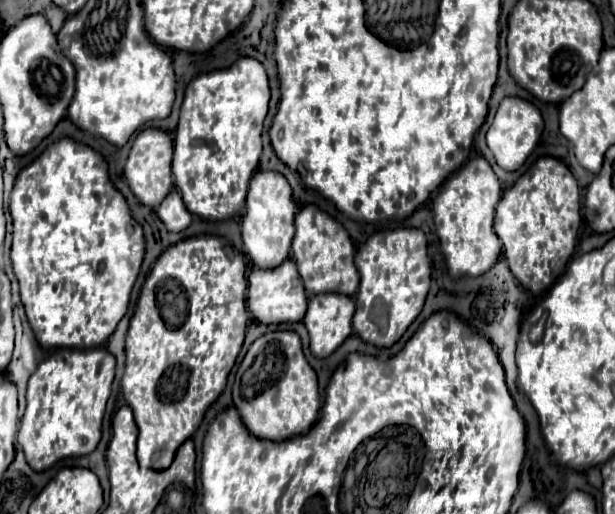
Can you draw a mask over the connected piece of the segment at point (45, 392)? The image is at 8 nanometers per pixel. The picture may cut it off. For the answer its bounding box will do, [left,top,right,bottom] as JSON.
[19,349,115,471]

